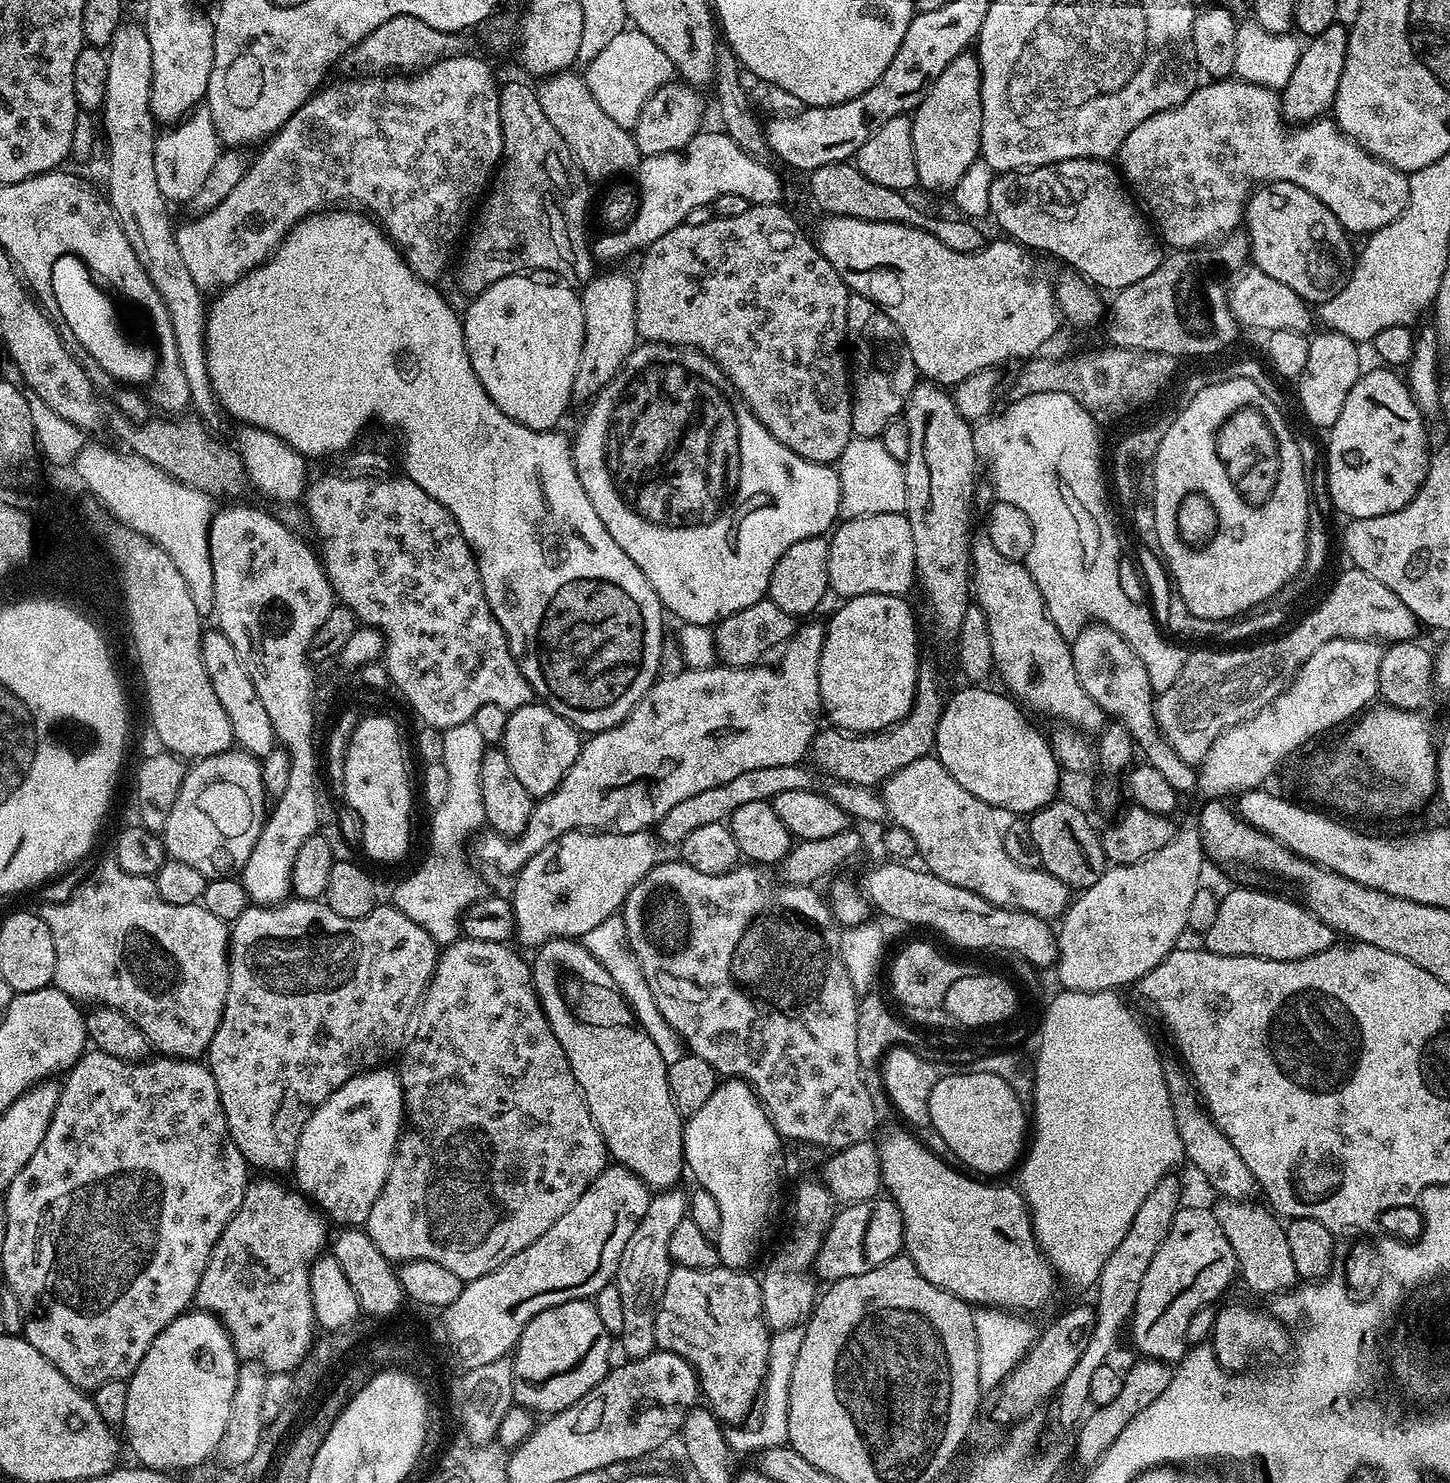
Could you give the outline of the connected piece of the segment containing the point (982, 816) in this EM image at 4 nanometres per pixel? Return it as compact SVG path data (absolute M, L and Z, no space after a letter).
M929 754L918 758L918 762L910 762L910 766L902 766L902 770L884 781L878 793L884 803L887 819L892 819L895 827L906 830L918 856L920 852L924 859L923 867L938 878L954 886L962 886L962 890L970 890L999 908L1020 909L1047 920L1057 919L1067 911L1070 903L1068 885L1044 869L1023 868L1018 866L1018 862L1012 861L1006 854L1006 846L1002 846L1002 828L996 825L997 813L992 805L974 798L966 786L958 786L950 770L946 770L946 766L942 766L935 755Z

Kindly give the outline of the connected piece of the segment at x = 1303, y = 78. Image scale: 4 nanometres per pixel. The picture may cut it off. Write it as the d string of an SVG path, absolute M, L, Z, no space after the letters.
M1337 22L1326 26L1322 34L1311 37L1301 47L1298 66L1294 66L1290 82L1286 82L1286 86L1279 93L1280 111L1285 121L1303 126L1309 120L1321 119L1331 109L1338 94L1338 78L1342 78L1342 66L1346 66L1348 28L1342 24Z

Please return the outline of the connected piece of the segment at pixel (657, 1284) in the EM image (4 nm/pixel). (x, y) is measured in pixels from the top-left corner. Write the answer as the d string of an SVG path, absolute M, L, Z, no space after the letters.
M680 1186L666 1188L653 1195L642 1222L638 1222L634 1234L630 1234L630 1242L626 1242L626 1250L622 1250L622 1258L616 1271L614 1283L618 1286L618 1294L622 1294L624 1315L618 1344L619 1347L620 1344L624 1347L625 1357L634 1360L640 1360L657 1351L656 1305L666 1290L666 1282L674 1267L668 1256L670 1234L674 1234L674 1226L678 1226L678 1222L688 1216L689 1193L682 1189Z

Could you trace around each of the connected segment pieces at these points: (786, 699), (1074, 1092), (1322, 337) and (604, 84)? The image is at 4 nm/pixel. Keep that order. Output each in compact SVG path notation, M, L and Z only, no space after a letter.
M809 621L810 624L806 626L801 625L783 645L782 660L772 672L764 664L747 668L713 666L686 668L677 674L657 679L622 723L605 732L589 735L581 743L574 766L570 766L560 785L549 795L560 808L556 812L556 828L540 828L540 820L530 814L530 822L526 822L524 829L515 838L501 836L491 830L485 831L475 841L477 858L486 867L512 878L534 854L538 854L562 834L577 831L578 826L584 830L625 831L624 806L630 805L632 800L640 796L643 796L646 814L654 824L683 799L708 790L711 786L721 785L722 782L730 782L739 774L767 766L801 763L809 755L812 739L821 723L819 720L822 720L817 675L820 672L825 625L821 621L814 621Z
M1057 991L1057 996L1048 1004L1044 1012L1044 1021L1038 1025L1042 1046L1034 1055L1036 1070L1036 1137L1031 1137L1030 1147L1023 1157L1020 1168L1020 1184L1018 1191L1028 1206L1032 1216L1032 1229L1036 1235L1036 1244L1044 1257L1052 1266L1061 1281L1073 1284L1076 1288L1091 1289L1102 1274L1102 1266L1106 1266L1106 1258L1118 1250L1118 1242L1126 1238L1126 1230L1130 1230L1130 1222L1134 1222L1134 1214L1138 1214L1138 1206L1158 1186L1162 1177L1169 1175L1176 1163L1184 1160L1184 1147L1178 1138L1177 1126L1174 1122L1174 1112L1164 1078L1165 1067L1156 1058L1156 1050L1143 1026L1136 1021L1136 1016L1130 1009L1124 1008L1115 991L1110 992L1069 992Z
M1320 330L1320 333L1309 339L1310 355L1306 358L1306 370L1302 370L1300 379L1295 385L1296 396L1300 399L1300 408L1304 416L1316 428L1331 430L1334 422L1338 422L1338 414L1342 414L1342 406L1346 403L1346 394L1358 382L1362 374L1360 368L1360 352L1357 341L1346 338L1346 334L1331 330Z
M627 28L585 67L584 77L602 110L625 130L630 130L635 127L644 104L673 79L674 73L670 58L646 34Z

